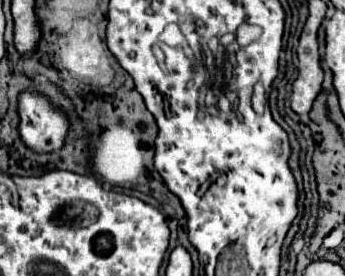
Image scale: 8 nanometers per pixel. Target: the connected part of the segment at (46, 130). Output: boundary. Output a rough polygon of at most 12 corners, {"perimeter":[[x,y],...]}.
{"perimeter":[[24,91],[18,103],[26,147],[50,153],[64,145],[66,117],[48,97]]}

